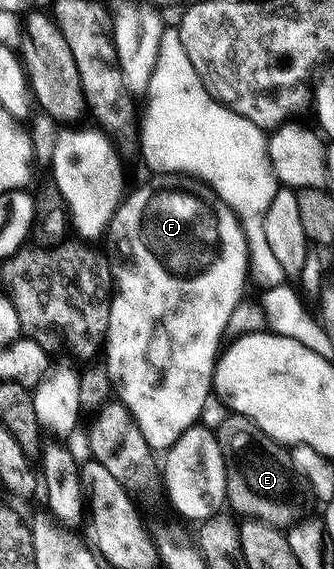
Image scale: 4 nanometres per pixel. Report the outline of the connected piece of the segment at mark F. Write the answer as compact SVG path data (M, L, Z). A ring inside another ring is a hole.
M158 174L150 177L154 178L148 179L143 186L136 187L134 191L131 189L123 197L104 231L104 239L106 238L104 250L110 263L110 277L116 283L116 289L110 299L110 315L108 316L108 328L104 343L104 358L106 354L104 365L117 401L122 402L124 408L128 410L136 428L140 428L144 440L148 440L151 450L165 452L169 450L170 446L176 444L176 440L186 429L201 419L204 404L212 397L214 366L220 357L225 325L228 324L232 310L239 302L243 301L242 289L245 288L246 282L248 286L250 253L246 247L246 237L242 226L238 223L238 218L232 212L232 208L228 208L228 204L224 204L224 200L216 197L214 191L205 182L199 182L197 178L191 178L185 174Z

